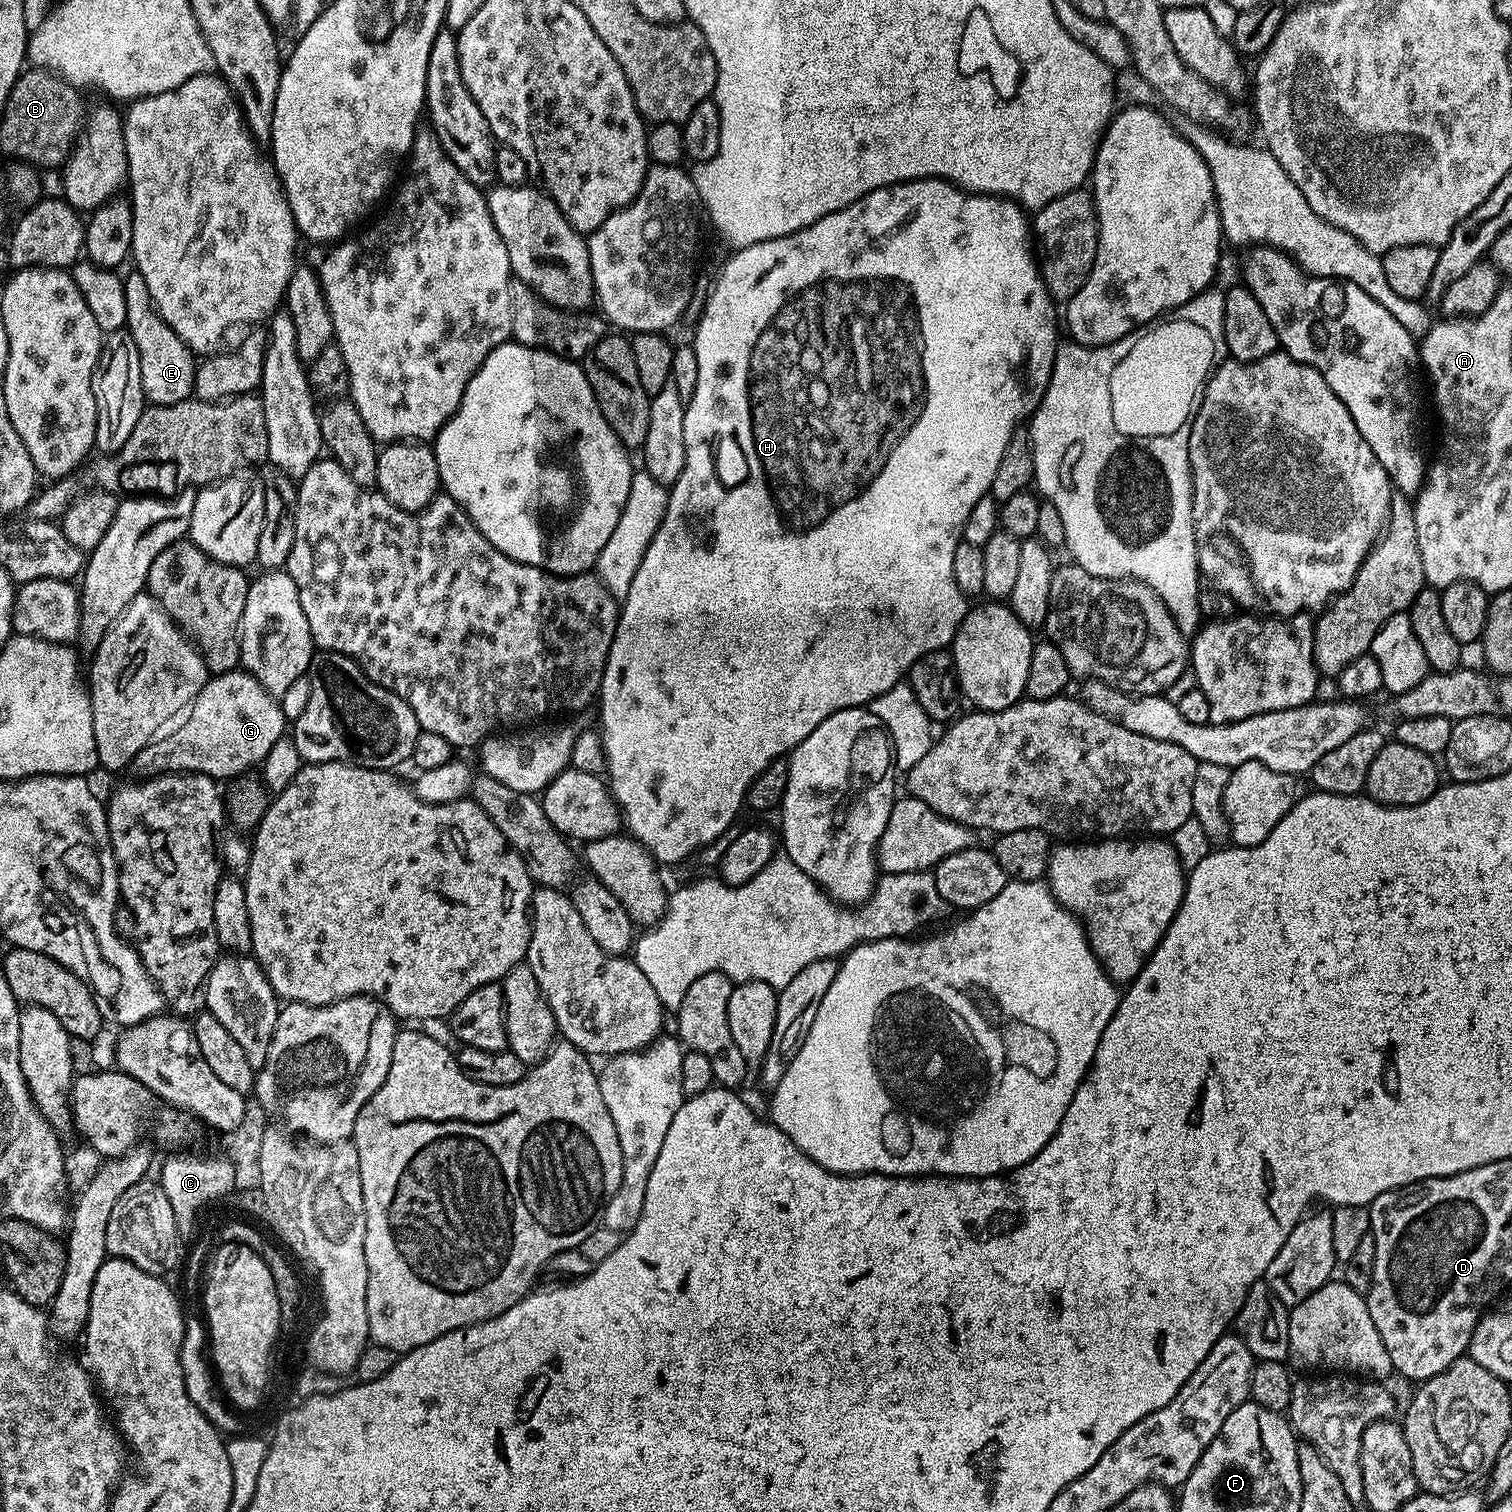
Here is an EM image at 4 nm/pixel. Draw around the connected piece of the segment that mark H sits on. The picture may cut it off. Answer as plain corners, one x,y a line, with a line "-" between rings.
931,176
926,180
907,180
901,184
891,184
874,190
850,202
850,206
834,214
826,214
826,218
818,218
818,222
794,234
735,249
731,253
733,256
725,262
724,269
721,270
720,277
717,278
716,285
713,286
712,293
700,312
700,321
696,324
696,337
691,337
690,340
692,349
698,354
698,387
694,389
694,398
690,398
684,410
684,469
670,486
662,526
654,534
650,546
646,546
646,554
642,554
642,566
638,566
638,574
634,574
634,582
630,582
630,594
626,594
622,601
616,633
612,639
598,693
598,731
604,747
606,783
616,800
617,808
622,813
623,823
629,828
627,831
631,838
640,843
658,865
680,864
687,856
694,855
699,848
714,843
735,822
740,807
743,809
748,799
748,787
752,785
754,778
758,778
758,774
762,774
762,770
766,770
766,766
770,766
772,760
787,757
818,725
826,722
830,714
847,708
871,705
872,700
878,698
878,694
886,694
890,686
901,683
914,666
914,662
918,662
918,658
947,649
956,637
958,626
970,611
970,600
962,590
958,590
958,582
954,582
954,550
962,542
964,523
970,515
970,510
974,510
974,502
991,493
994,470
998,470
998,462
1002,462
1002,454
1006,454
1010,438
1023,425
1020,423
1023,420
1025,423
1042,402
1048,389
1058,347
1058,308
1040,276
1040,265
1034,255
1034,236
1030,231
1030,220
1024,216
1027,216
1025,209
1014,200
1003,196
965,192
963,188
957,188
948,180
937,180

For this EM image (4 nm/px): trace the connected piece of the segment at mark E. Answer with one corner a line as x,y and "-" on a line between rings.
135,270
123,277
126,300
126,331
134,338
134,346
138,346
138,366
142,378
142,390
145,401
149,405
161,404
170,406
189,399
194,393
197,357
166,326
166,322
157,314
150,298
150,289
142,274

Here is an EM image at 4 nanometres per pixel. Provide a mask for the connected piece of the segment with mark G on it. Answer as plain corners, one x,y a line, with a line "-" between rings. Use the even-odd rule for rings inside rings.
243,670
222,672
208,679
180,722
169,736
161,735
138,750
130,765
137,777
200,772
217,782
231,781
247,773
244,772
247,768
255,769
270,754
271,747
286,734
286,721
277,697
271,696

